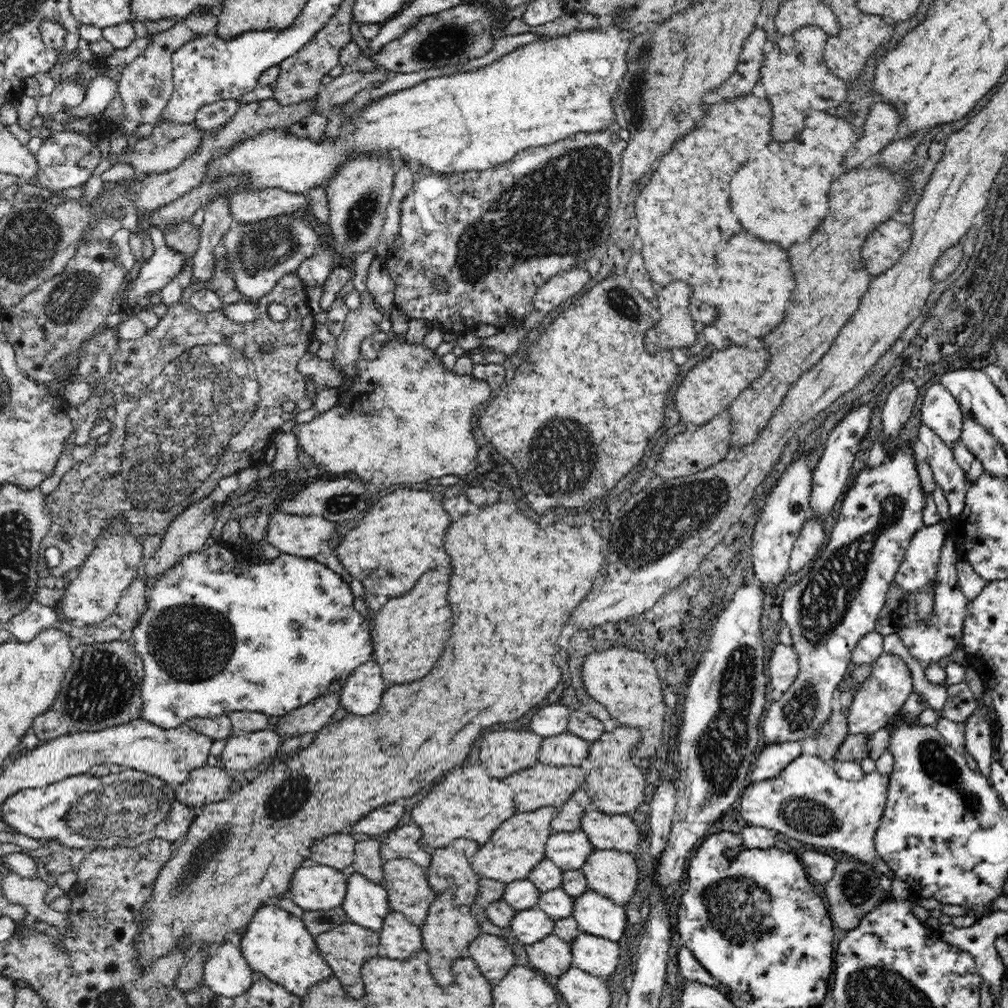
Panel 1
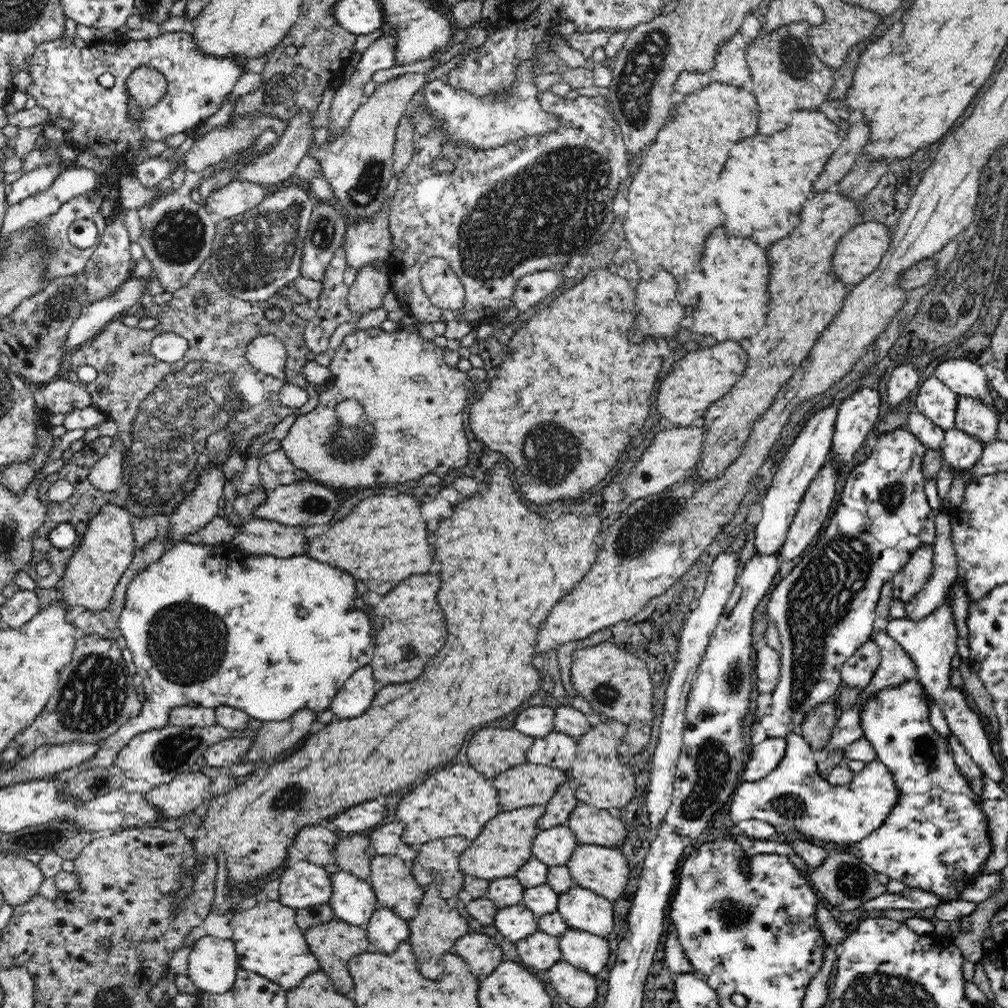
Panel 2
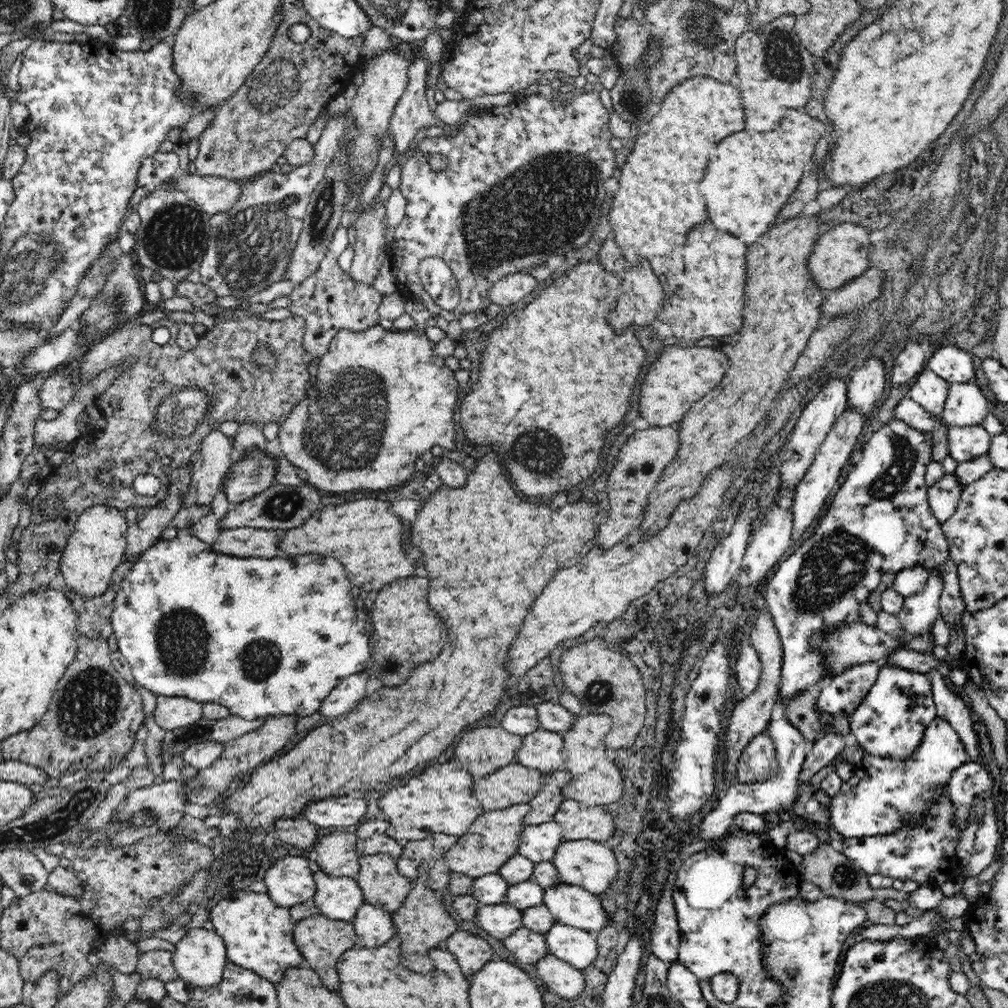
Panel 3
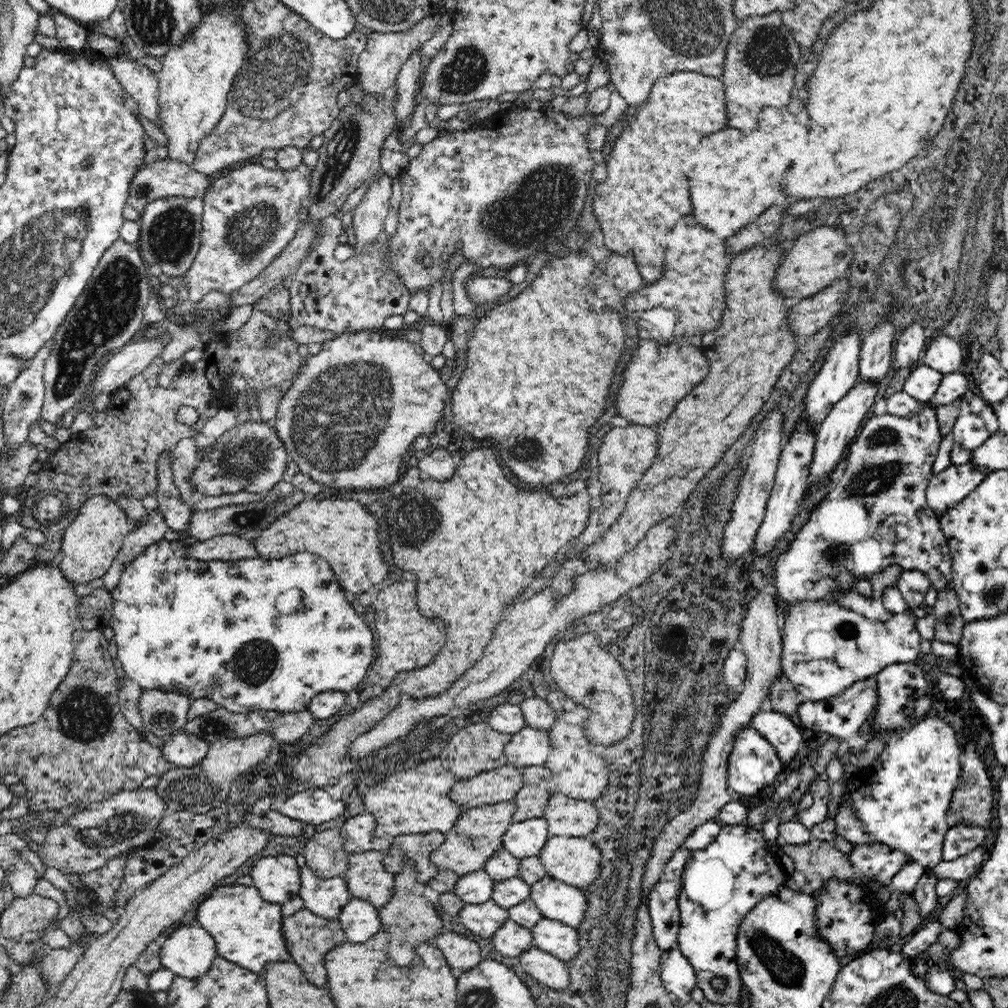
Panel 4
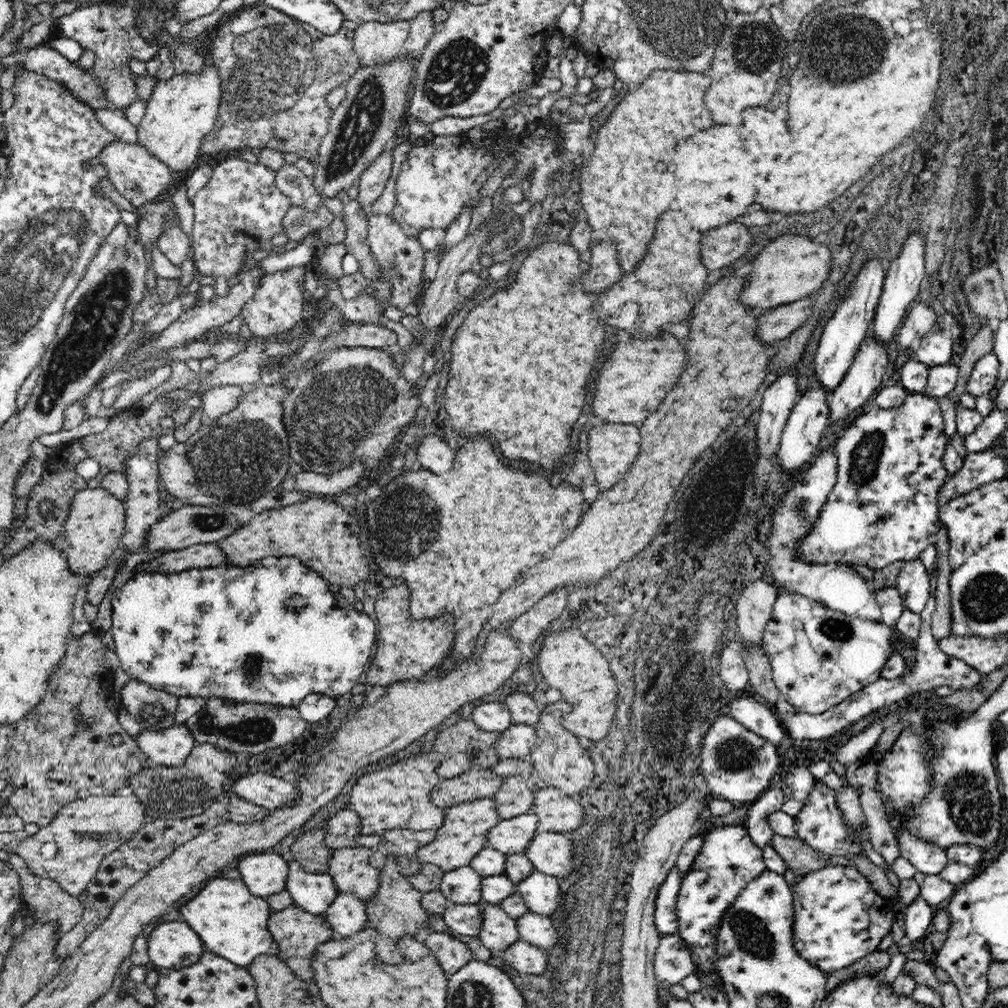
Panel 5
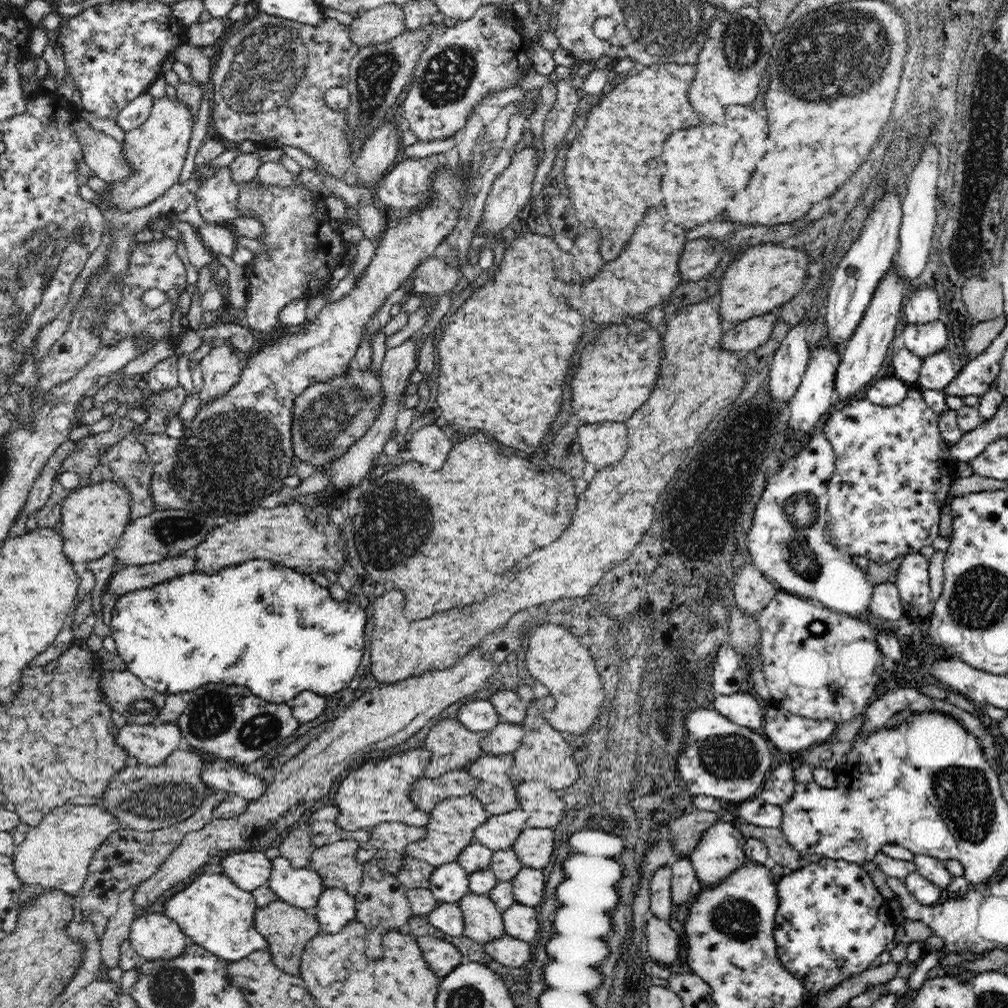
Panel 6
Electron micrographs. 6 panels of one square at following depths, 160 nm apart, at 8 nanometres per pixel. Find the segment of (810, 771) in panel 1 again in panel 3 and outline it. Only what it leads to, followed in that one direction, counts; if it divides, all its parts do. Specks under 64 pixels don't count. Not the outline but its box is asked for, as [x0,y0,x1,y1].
[699,716,970,841]

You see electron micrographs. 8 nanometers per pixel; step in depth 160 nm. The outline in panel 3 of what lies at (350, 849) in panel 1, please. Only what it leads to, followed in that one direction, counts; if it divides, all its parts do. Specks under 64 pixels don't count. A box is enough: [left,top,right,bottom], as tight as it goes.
[272,818,318,851]

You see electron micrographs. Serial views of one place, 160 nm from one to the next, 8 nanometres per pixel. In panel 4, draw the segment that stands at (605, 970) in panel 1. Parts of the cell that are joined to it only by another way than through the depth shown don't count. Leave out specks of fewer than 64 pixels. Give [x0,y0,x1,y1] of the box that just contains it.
[530,916,580,962]

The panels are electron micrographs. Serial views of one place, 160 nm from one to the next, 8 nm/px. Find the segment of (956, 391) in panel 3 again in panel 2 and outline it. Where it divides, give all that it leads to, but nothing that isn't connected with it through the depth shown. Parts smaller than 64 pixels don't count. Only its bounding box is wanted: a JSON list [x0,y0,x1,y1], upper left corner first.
[955,396,1000,444]

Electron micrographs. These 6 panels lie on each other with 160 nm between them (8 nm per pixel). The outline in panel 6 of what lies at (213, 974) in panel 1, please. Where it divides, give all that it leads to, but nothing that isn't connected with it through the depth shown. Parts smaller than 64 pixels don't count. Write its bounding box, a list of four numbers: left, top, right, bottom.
[128,913,190,960]

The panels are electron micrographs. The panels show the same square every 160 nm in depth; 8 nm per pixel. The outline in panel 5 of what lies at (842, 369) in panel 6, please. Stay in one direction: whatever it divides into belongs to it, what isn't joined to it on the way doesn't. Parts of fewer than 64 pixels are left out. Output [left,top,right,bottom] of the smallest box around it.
[827,333,888,422]

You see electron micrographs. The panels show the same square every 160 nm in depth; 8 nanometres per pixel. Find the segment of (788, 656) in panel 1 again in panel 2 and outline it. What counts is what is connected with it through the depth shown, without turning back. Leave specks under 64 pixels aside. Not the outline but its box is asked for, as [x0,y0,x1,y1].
[754,640,780,693]

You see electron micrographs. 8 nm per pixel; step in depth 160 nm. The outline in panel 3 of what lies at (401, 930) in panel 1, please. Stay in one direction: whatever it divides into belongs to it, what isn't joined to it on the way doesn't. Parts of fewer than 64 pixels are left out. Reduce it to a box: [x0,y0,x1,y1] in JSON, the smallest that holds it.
[351,904,397,948]

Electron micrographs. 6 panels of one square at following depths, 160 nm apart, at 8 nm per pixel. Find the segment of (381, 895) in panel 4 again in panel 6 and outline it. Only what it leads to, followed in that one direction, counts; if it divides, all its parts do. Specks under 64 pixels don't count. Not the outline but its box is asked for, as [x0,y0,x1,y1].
[310,840,364,897]

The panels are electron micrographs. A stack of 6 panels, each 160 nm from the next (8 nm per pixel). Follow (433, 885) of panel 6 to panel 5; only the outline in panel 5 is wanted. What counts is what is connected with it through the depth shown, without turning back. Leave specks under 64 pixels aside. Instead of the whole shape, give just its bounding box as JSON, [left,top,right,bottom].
[439,866,482,904]

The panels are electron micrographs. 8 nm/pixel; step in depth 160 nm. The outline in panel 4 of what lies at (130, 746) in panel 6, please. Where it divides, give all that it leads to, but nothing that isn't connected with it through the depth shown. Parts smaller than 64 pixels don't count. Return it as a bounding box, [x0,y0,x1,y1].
[160,730,210,768]

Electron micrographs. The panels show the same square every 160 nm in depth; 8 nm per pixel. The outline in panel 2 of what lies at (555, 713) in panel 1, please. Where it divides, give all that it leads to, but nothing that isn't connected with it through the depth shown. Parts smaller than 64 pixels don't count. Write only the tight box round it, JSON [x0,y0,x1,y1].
[512,706,555,739]

